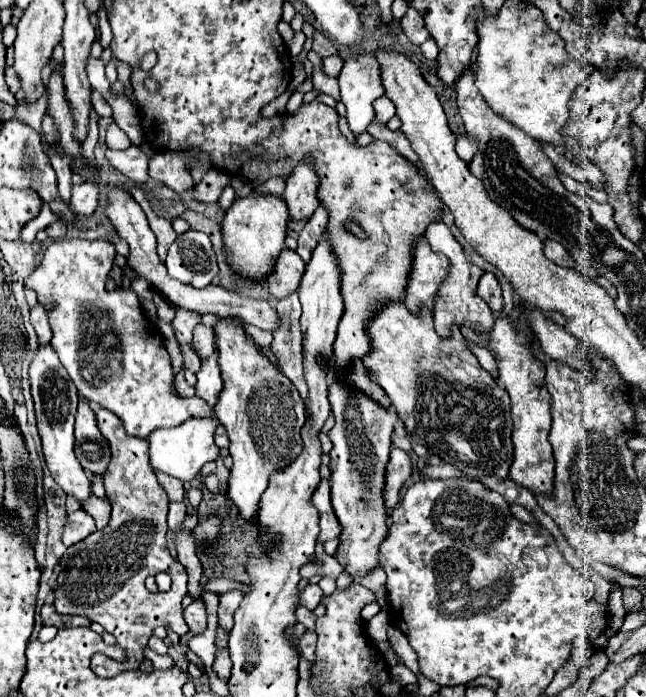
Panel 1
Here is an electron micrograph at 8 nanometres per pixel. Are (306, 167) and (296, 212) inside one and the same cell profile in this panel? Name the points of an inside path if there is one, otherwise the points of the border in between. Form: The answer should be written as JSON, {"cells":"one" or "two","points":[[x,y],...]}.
{"cells":"one","points":[[291,202]]}

